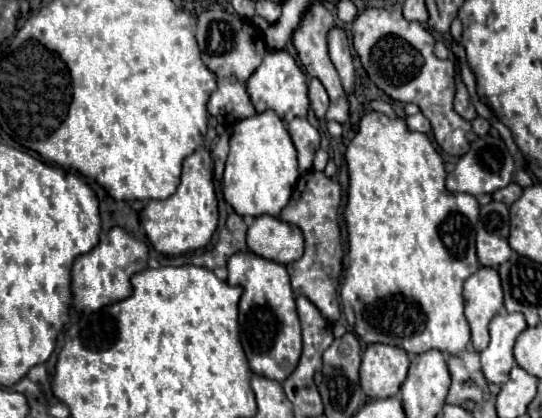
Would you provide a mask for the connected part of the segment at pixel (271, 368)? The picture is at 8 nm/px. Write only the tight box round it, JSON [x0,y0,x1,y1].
[228,253,302,381]

